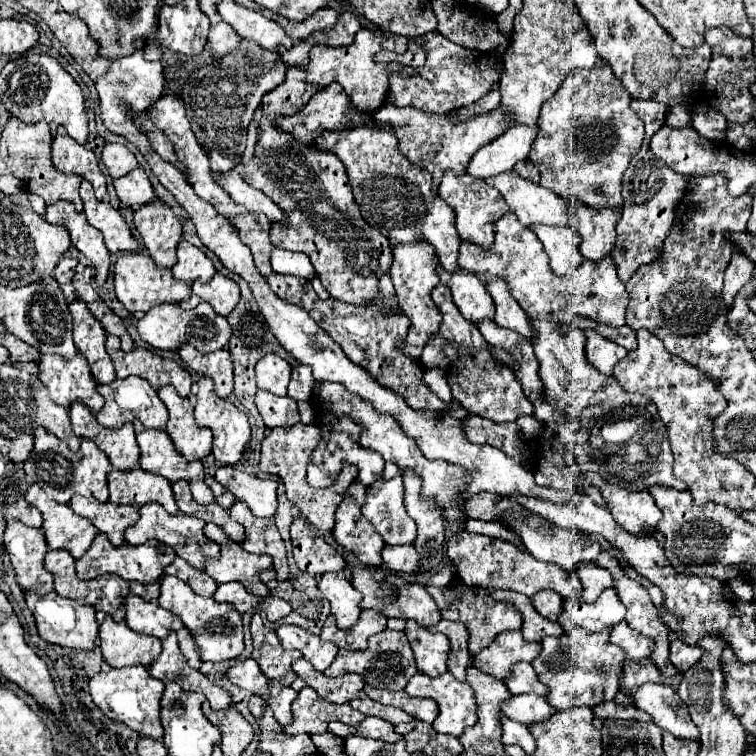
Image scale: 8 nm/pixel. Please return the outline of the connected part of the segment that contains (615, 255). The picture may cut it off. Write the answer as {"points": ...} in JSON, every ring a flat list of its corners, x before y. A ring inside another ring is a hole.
{"points":[[633,100,633,110,639,114,639,118,645,124,645,140,641,146,641,152,631,160,629,170,623,176,623,212,621,212,621,220,617,222,617,242,611,250,611,258,613,262,617,262,617,272,623,280,629,280,637,266,653,262,655,260,655,252,663,246,663,240,669,236,673,218,675,218,675,208,679,204,679,200,685,194,685,188,689,186,689,182,693,180,693,176,685,176,685,174,677,174,673,170,669,170,665,164,657,164,657,158,651,154,649,150,649,140,651,136,665,124,665,112,667,106,663,104,653,104,653,102,643,102,643,100]]}

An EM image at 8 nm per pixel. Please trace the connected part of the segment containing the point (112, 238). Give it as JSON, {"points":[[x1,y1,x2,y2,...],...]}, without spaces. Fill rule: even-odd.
{"points":[[83,180,83,184,81,184,81,200,85,204,83,212,85,212,87,222,103,234,105,246,109,252,113,252,113,254,133,252,139,248,139,244,133,238,123,216,117,210,113,210,109,204,99,202,93,194,93,186,89,186,87,180]]}

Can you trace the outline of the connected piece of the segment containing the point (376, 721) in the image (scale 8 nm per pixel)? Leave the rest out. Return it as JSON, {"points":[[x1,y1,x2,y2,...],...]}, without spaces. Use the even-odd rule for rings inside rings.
{"points":[[367,716,359,726,355,726,353,734,373,738,373,740,383,740,383,742,401,740,401,736,393,730,393,724,389,724,389,722,381,720,381,718,373,718,373,716]]}

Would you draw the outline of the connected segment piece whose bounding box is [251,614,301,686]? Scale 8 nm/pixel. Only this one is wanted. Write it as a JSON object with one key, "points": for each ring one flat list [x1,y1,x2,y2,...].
{"points":[[253,614,251,620,251,638,253,638,253,654,251,658,257,660,263,674,279,680,283,686,291,686,297,674,293,672,291,664,293,660,301,658,301,652,297,650,283,650,275,632,269,630,259,614]]}

